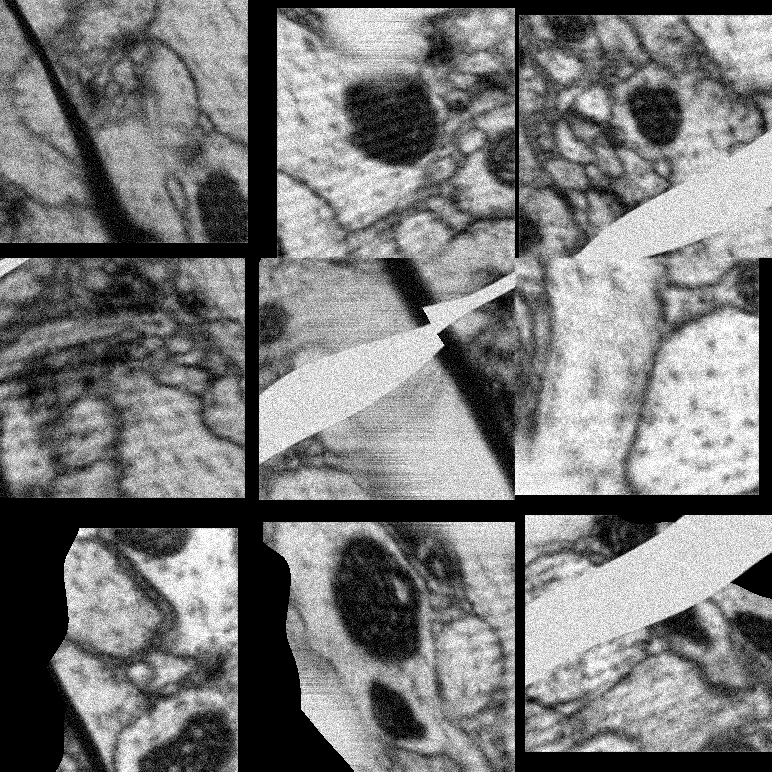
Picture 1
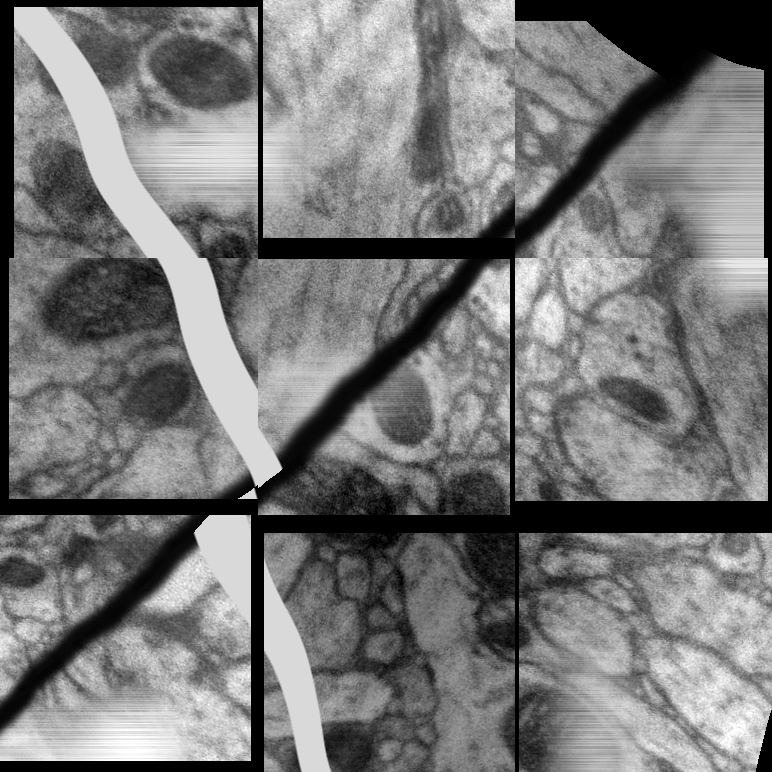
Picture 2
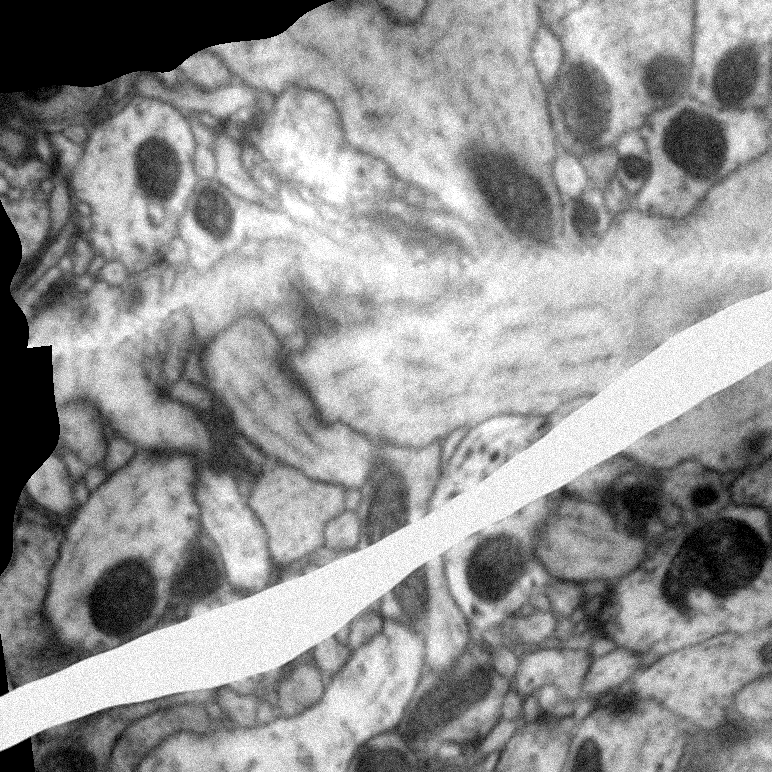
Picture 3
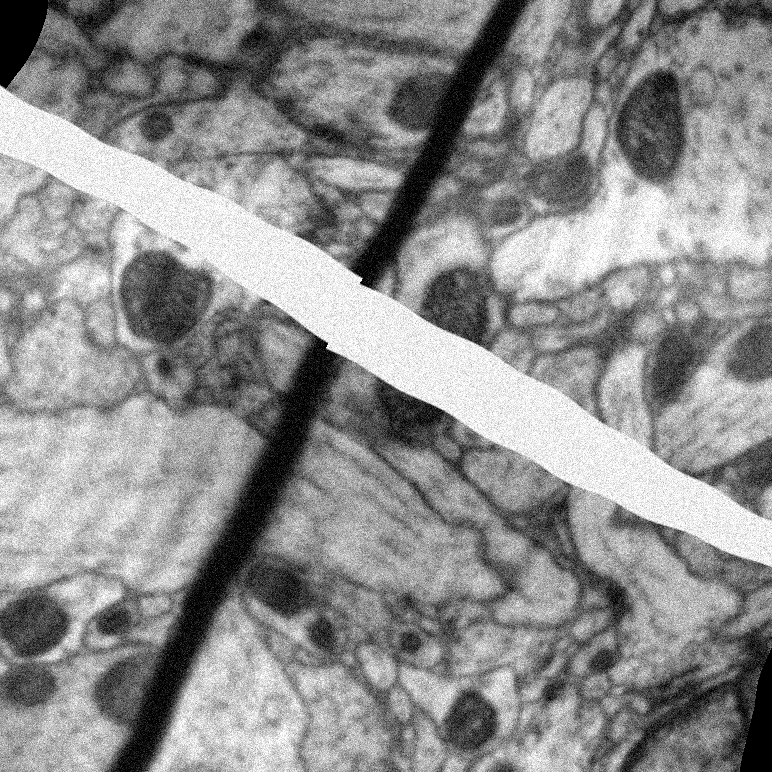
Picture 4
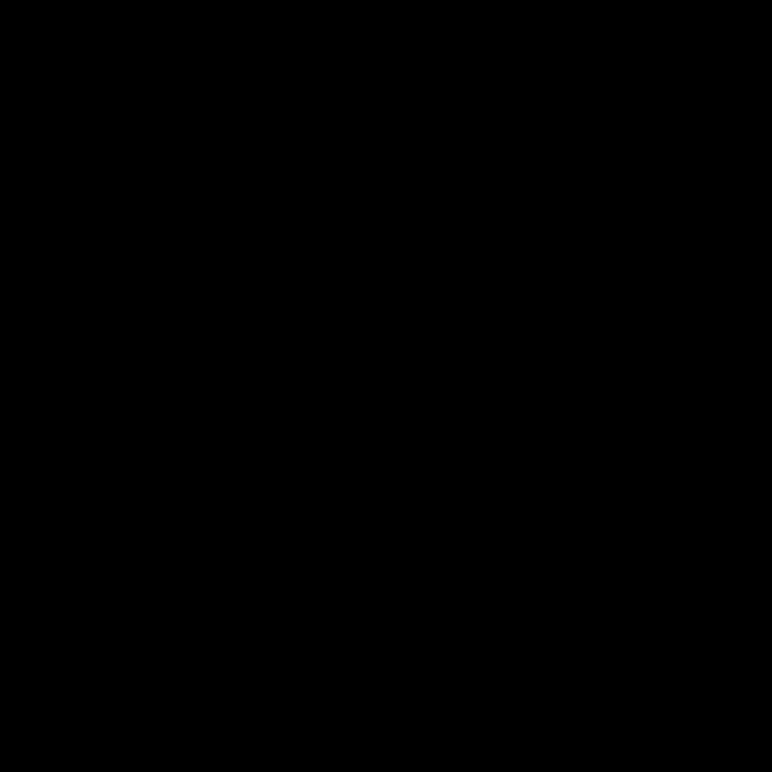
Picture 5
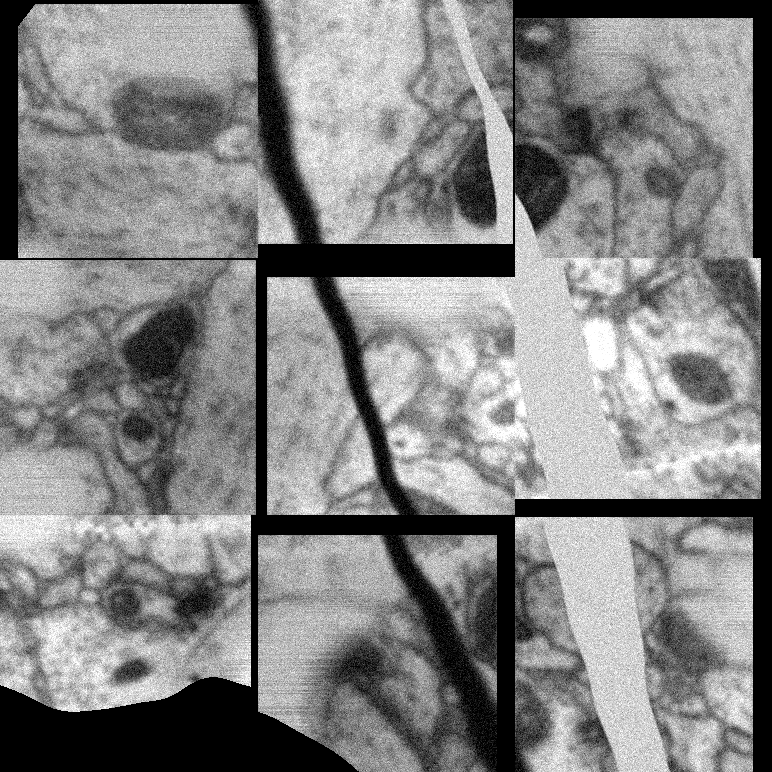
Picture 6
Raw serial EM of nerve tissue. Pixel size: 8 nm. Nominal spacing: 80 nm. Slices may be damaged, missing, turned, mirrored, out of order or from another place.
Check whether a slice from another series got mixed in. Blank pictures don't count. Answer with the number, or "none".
1

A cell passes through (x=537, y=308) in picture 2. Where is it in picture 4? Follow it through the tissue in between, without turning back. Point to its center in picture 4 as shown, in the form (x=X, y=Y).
(x=348, y=173)

